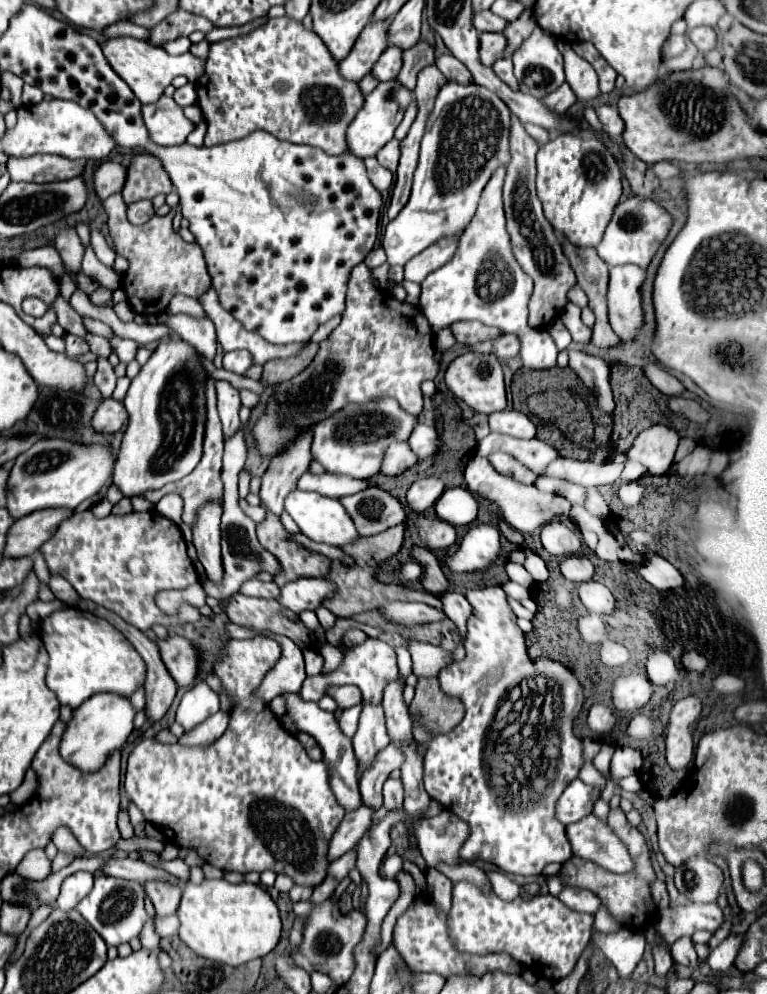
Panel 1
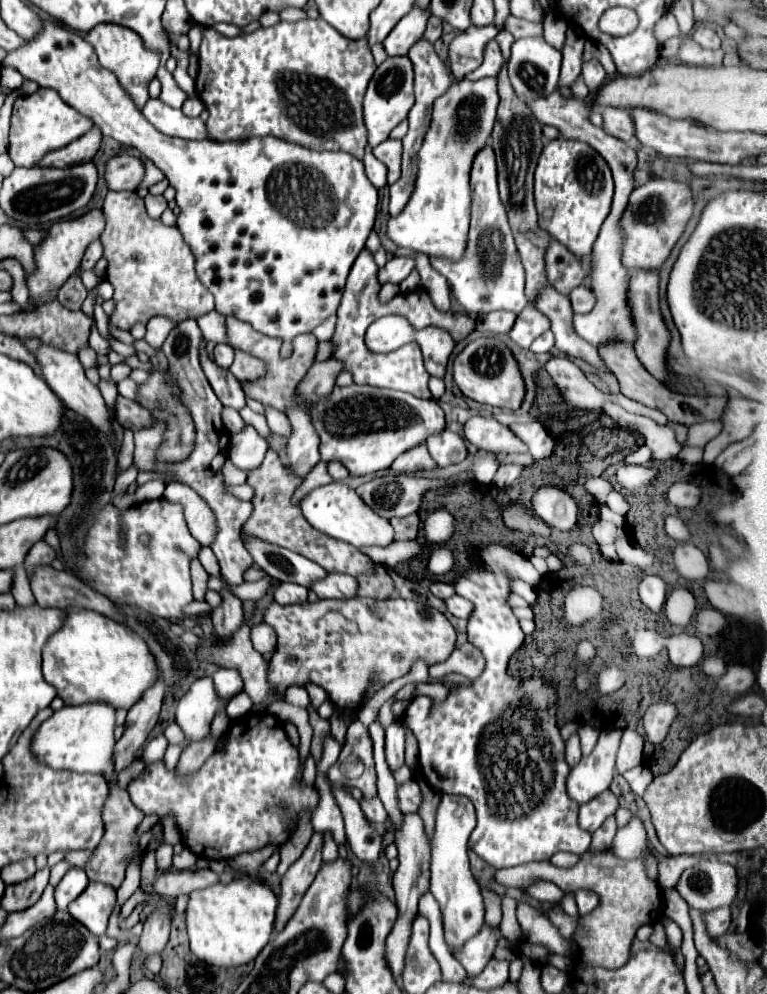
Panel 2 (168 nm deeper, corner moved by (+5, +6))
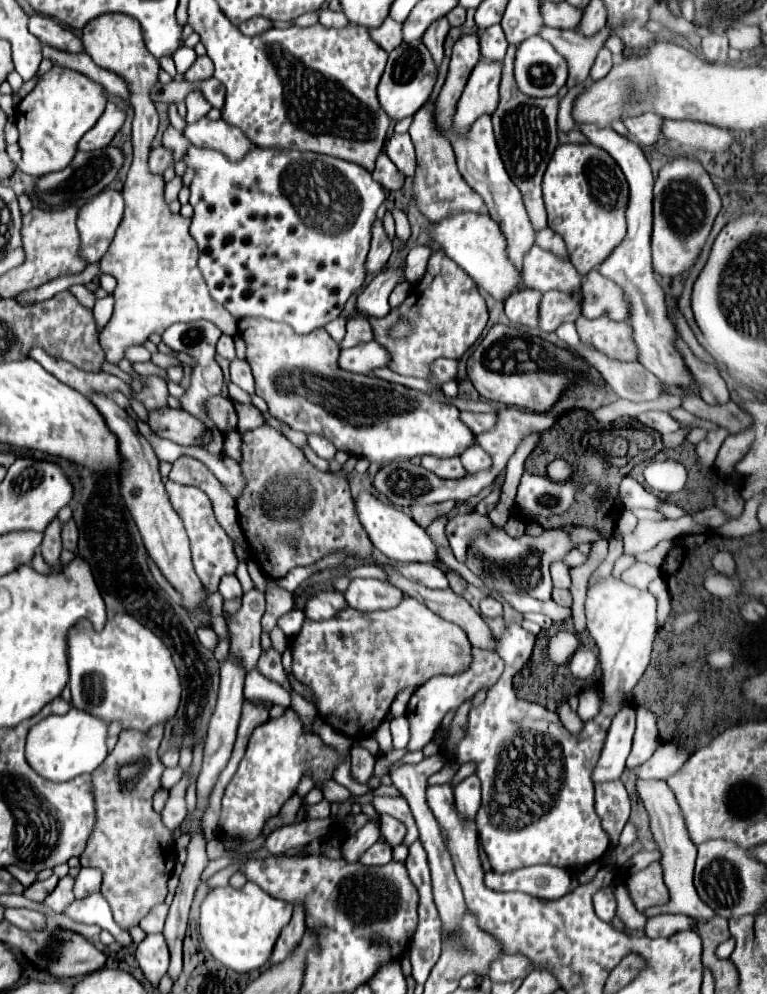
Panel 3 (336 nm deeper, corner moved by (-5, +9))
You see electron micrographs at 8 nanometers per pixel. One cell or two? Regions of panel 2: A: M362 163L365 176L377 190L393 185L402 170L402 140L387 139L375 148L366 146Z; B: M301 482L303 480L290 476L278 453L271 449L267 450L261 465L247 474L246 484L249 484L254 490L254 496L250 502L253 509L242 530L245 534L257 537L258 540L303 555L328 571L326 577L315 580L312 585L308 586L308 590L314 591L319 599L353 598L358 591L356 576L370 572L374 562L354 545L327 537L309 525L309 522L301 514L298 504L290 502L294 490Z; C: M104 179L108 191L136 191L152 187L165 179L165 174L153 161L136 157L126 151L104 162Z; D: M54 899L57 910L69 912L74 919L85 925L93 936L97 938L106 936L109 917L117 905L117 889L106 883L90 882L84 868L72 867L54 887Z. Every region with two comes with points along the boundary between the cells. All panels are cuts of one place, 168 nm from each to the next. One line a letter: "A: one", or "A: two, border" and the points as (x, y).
A: two, border (372, 148), (371, 152), (386, 166), (387, 184)
B: two, border (328, 572), (343, 572), (355, 576)
C: two, border (143, 158), (142, 179), (136, 189)
D: two, border (89, 881), (86, 887), (67, 906), (67, 909)

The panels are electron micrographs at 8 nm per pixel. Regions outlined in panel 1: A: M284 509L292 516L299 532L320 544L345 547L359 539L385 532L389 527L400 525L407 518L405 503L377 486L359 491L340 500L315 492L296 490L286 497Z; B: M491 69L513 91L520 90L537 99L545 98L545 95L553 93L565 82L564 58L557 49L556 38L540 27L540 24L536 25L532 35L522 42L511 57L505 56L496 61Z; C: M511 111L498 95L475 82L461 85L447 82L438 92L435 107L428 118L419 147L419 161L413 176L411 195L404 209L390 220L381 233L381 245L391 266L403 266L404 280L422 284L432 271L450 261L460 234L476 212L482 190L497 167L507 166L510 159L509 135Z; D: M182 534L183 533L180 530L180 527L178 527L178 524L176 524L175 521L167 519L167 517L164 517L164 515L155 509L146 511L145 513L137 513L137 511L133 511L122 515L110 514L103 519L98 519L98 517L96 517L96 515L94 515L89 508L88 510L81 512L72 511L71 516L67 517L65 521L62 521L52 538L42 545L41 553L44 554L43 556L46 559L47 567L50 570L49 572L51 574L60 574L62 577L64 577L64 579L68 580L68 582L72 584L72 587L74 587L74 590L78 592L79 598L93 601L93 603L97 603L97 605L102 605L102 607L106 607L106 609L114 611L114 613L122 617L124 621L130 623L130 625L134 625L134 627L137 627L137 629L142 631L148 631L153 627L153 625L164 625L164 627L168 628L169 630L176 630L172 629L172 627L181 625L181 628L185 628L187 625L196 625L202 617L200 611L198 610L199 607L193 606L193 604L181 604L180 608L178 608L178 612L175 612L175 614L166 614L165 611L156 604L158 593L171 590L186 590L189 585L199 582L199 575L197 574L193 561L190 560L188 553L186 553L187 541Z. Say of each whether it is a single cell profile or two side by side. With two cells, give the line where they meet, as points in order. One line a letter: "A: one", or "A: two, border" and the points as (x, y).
A: two, border (340, 500), (355, 527), (364, 536)
B: two, border (511, 57), (512, 72), (519, 89)
C: two, border (459, 234), (439, 238), (414, 255), (403, 266)
D: one

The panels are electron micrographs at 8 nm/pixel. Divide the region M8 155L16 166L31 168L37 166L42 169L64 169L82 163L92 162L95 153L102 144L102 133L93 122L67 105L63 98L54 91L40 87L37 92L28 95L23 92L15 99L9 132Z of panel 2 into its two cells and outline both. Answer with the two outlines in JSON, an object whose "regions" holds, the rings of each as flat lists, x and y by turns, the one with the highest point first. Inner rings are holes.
{"regions":[[[40,87,30,95,23,92,15,99,12,108,8,155,16,166,31,168,36,166,45,152,69,145,85,133,90,133,93,126,90,119,67,105,54,89]],[[93,126,90,133,85,133,69,145,45,152,36,166,42,169,64,169,92,162,95,153,100,149,100,144,102,144,102,133,97,126]]]}

